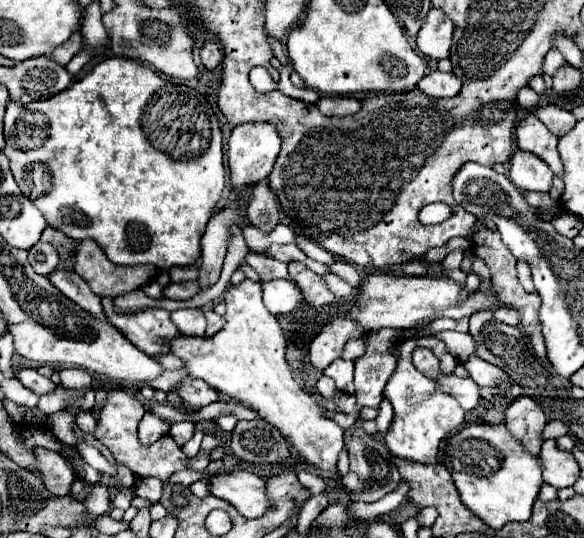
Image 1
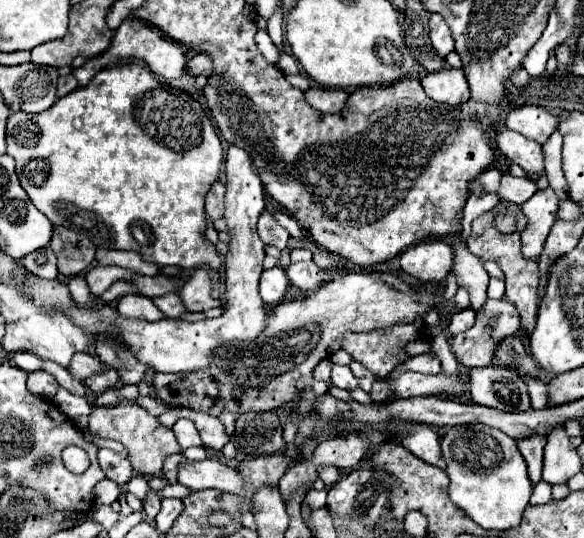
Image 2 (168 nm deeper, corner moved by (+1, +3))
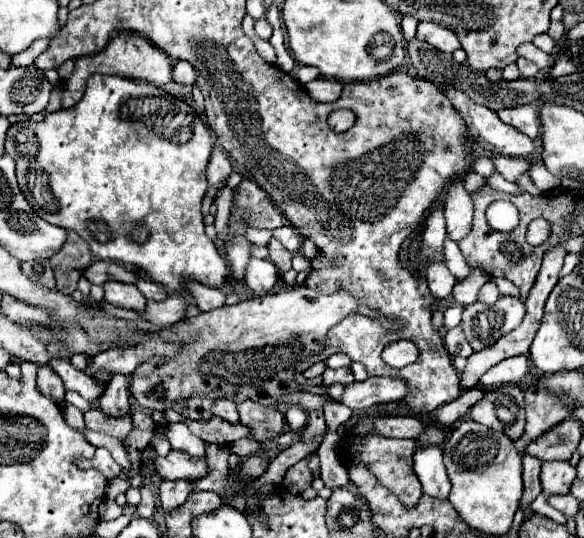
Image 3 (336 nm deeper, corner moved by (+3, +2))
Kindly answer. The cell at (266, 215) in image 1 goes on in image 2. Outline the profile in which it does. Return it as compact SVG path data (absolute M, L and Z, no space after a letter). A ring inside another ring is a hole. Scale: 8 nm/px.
M265 209L259 217L259 237L265 245L275 245L277 249L285 249L289 241L289 233L277 225L273 211Z

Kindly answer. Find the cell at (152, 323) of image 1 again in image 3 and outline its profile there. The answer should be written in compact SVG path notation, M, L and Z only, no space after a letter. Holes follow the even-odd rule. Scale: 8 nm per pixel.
M107 282L103 284L103 288L105 288L105 300L109 304L137 312L145 310L145 298L143 294L139 294L137 286L127 286L123 282Z

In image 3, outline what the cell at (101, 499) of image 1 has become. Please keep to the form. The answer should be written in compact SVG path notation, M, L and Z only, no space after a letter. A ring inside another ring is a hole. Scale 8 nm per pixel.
M113 478L109 480L109 486L107 486L107 498L115 498L119 492L127 492L131 488L129 480L127 478Z

